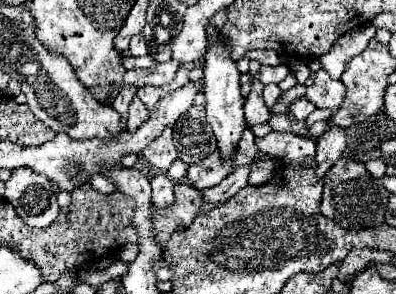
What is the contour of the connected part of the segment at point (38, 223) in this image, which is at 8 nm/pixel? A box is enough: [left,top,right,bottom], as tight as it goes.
[5,167,59,227]

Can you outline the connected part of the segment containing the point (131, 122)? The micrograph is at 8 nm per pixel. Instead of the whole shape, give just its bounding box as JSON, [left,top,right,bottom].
[127,97,149,133]

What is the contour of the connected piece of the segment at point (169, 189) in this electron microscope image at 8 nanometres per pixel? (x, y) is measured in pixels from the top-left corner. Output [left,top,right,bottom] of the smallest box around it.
[151,173,175,207]

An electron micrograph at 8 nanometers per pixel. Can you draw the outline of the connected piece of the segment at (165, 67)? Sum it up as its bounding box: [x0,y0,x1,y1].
[123,59,181,87]

